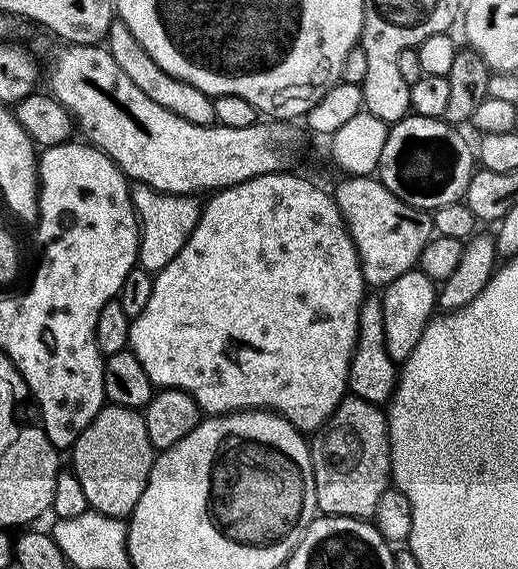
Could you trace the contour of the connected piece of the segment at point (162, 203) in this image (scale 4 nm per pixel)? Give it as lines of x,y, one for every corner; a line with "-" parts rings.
133,182
129,191
139,226
137,266
150,272
167,268
167,264
171,264
171,260
175,260
175,256
179,256
179,248
183,248
183,244
187,244
195,224
199,224
202,203
194,195
168,194
142,182

